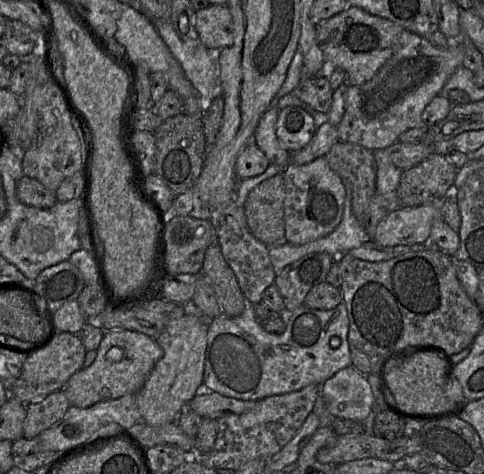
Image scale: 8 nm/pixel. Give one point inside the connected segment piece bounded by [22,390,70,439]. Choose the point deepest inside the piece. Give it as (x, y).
(41, 414)

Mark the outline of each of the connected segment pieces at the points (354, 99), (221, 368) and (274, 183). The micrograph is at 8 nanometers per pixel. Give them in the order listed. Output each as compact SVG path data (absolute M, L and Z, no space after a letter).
M403 30L388 61L362 85L349 85L345 112L337 125L338 139L367 149L385 149L396 143L401 133L422 127L422 113L455 69L461 66L465 42L449 40L445 48L433 46L425 37Z
M246 300L241 315L229 317L222 313L208 319L203 384L213 392L244 401L260 401L311 384L322 385L336 372L352 365L348 343L349 317L343 301L330 310L302 305L287 314L286 329L279 335L262 328L254 305Z
M277 174L253 188L245 201L244 213L248 228L267 247L286 242L284 198L283 174Z

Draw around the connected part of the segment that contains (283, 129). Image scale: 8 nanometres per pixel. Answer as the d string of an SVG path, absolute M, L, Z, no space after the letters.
M299 106L279 110L276 136L280 145L291 154L305 147L316 132L313 117Z

